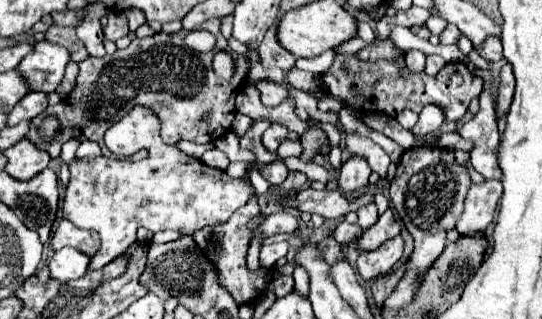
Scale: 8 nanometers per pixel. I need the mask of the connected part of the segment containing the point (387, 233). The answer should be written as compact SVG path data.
M387 210L385 214L379 216L377 224L373 224L369 230L363 232L363 236L357 240L357 248L359 250L375 250L383 242L387 242L399 234L401 234L401 228L393 216L393 210Z

